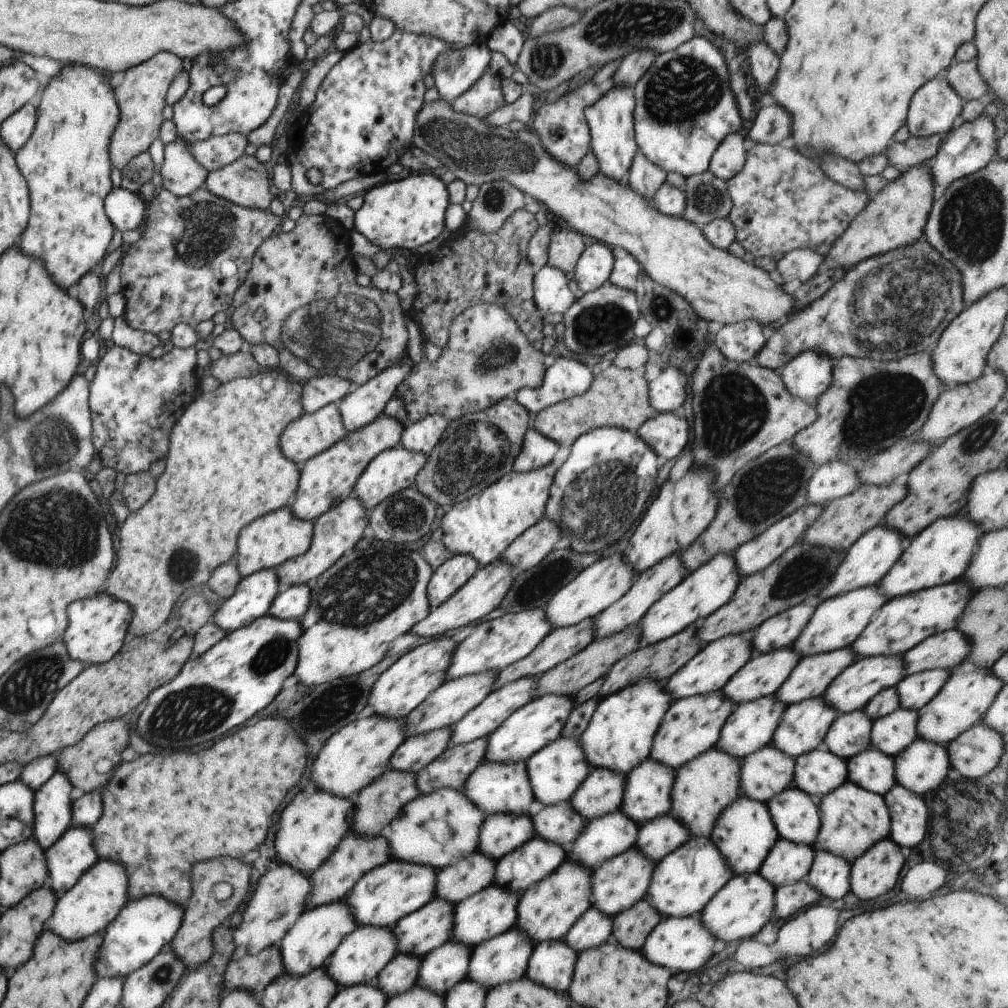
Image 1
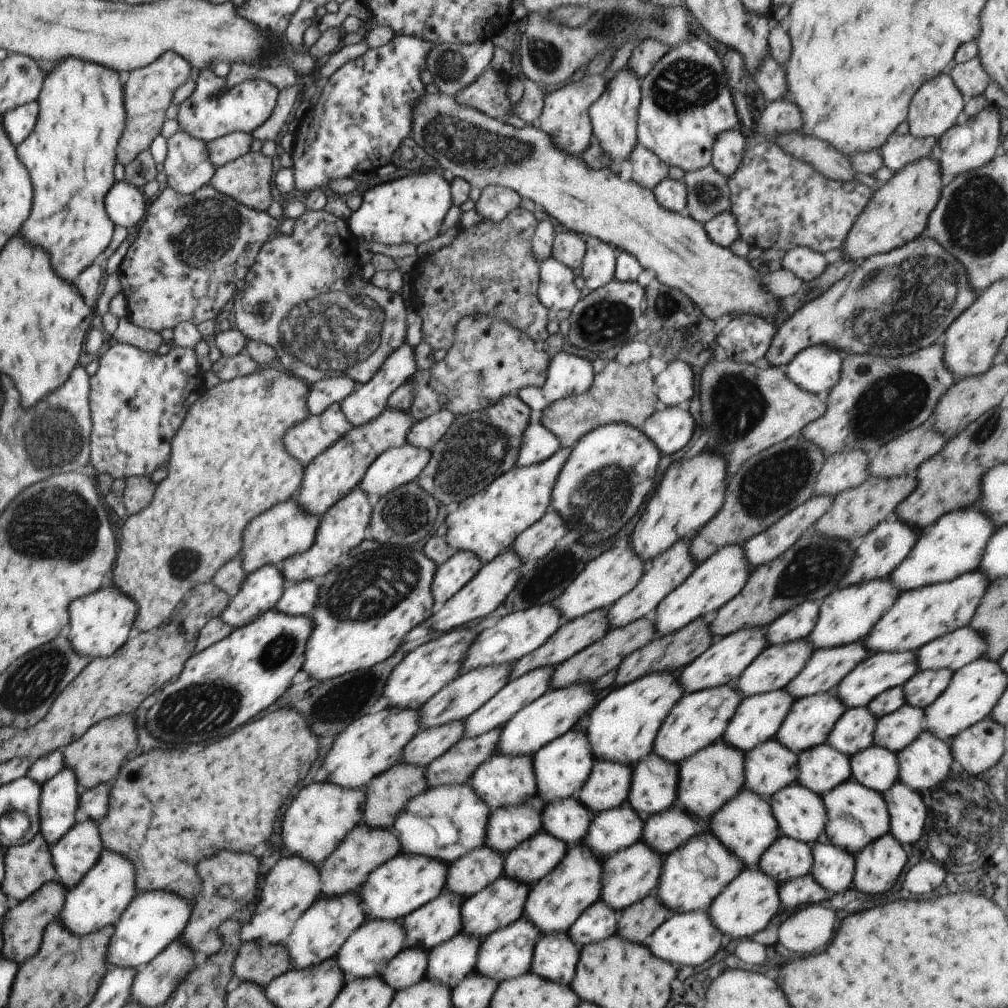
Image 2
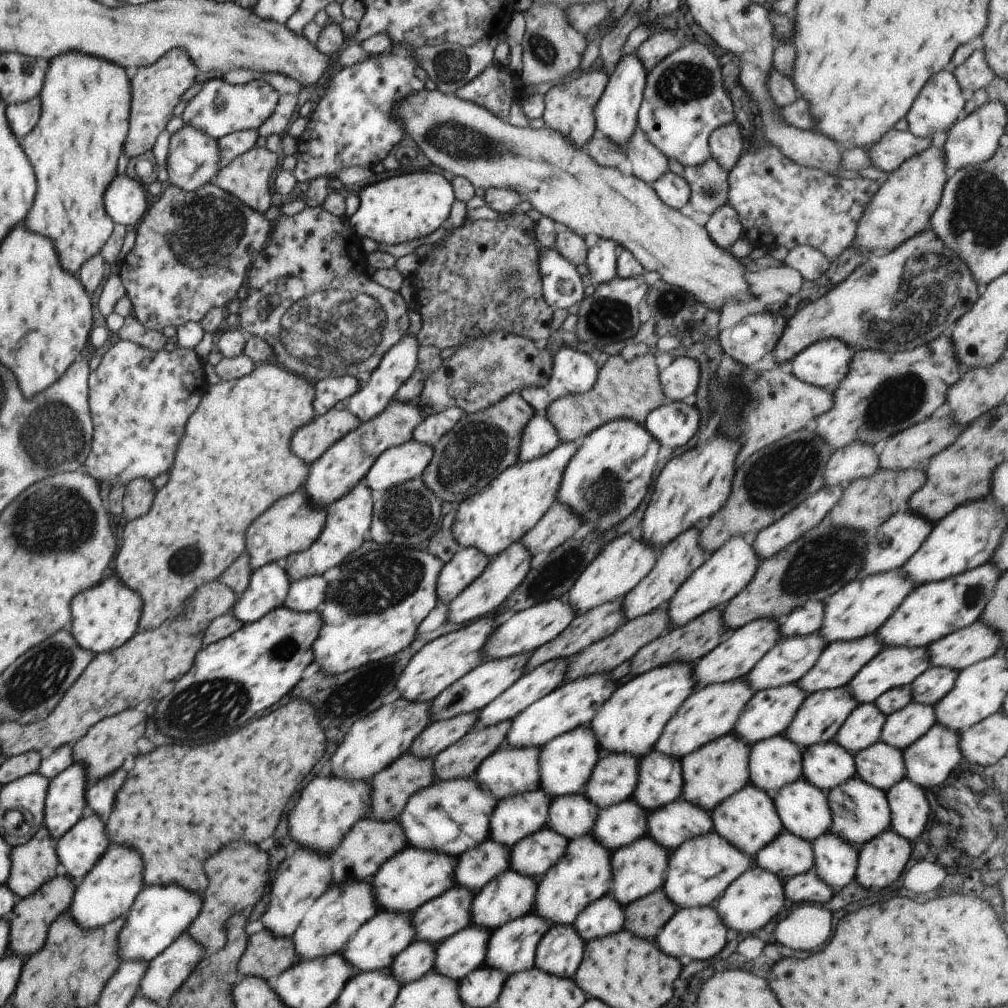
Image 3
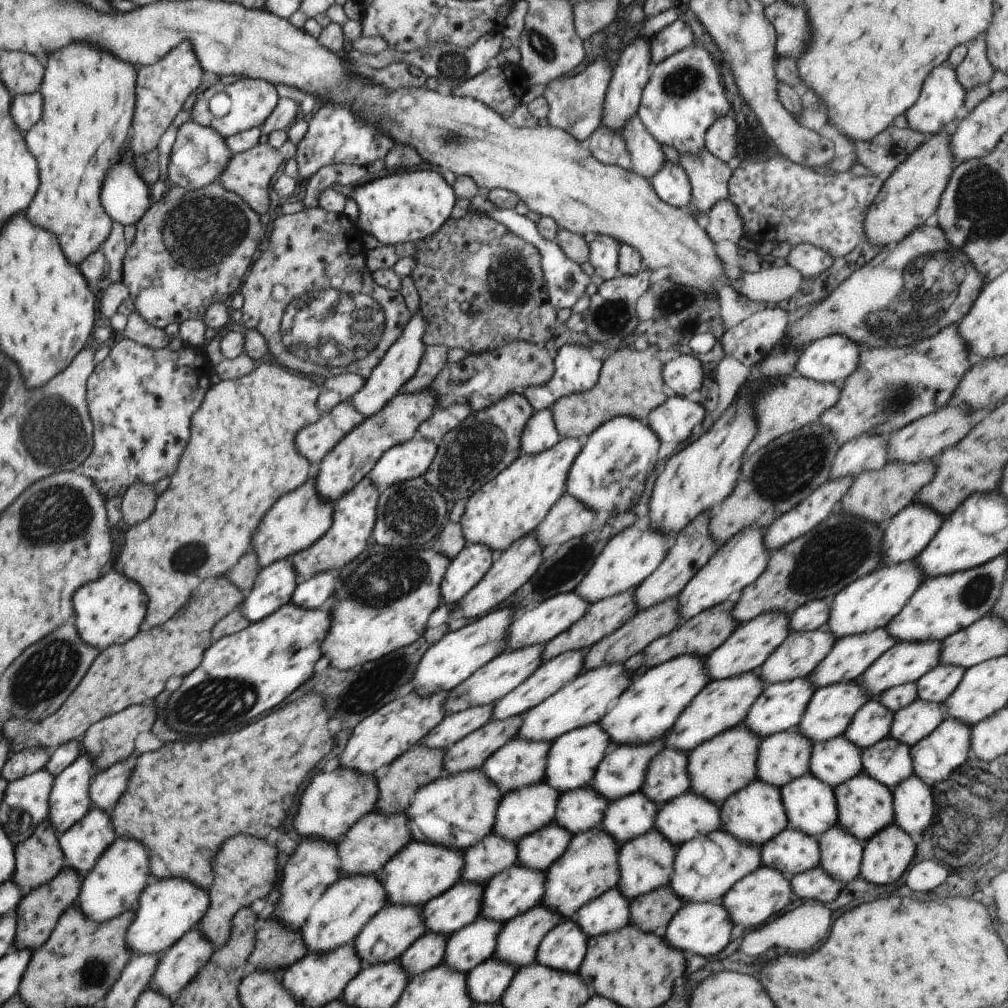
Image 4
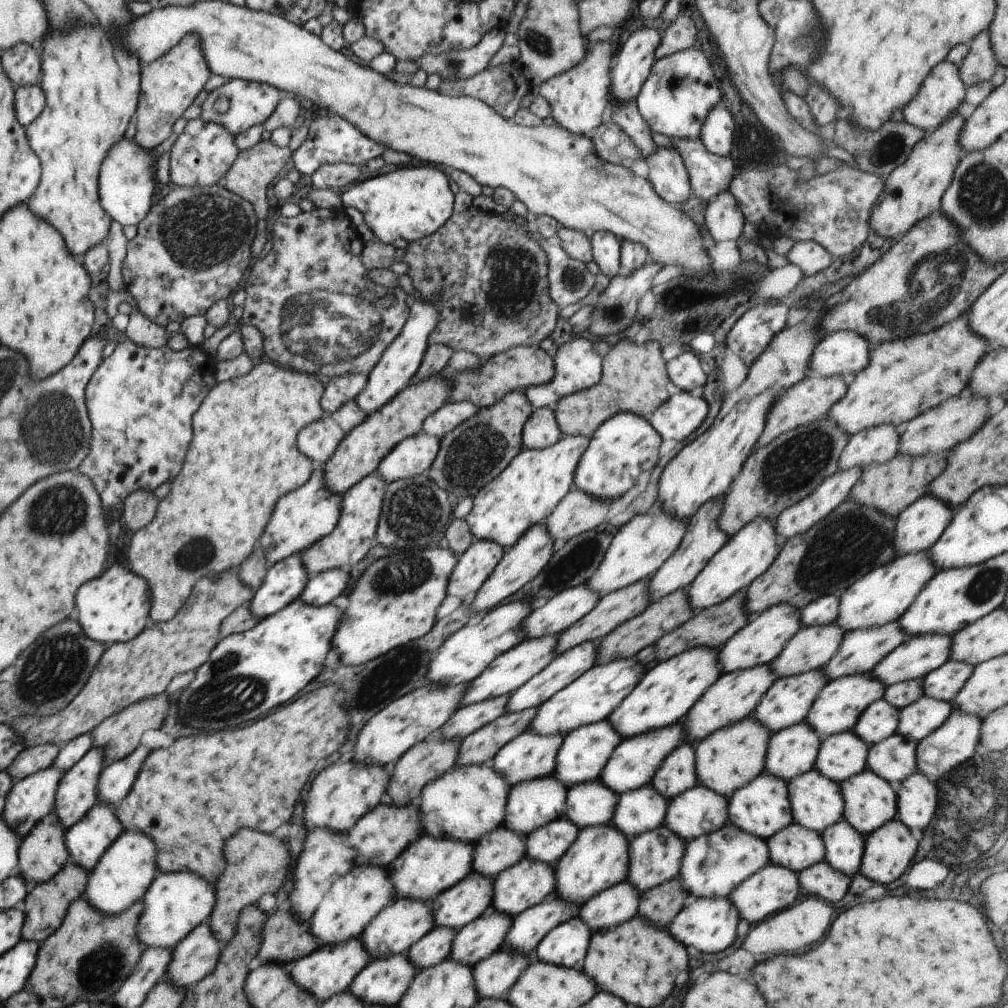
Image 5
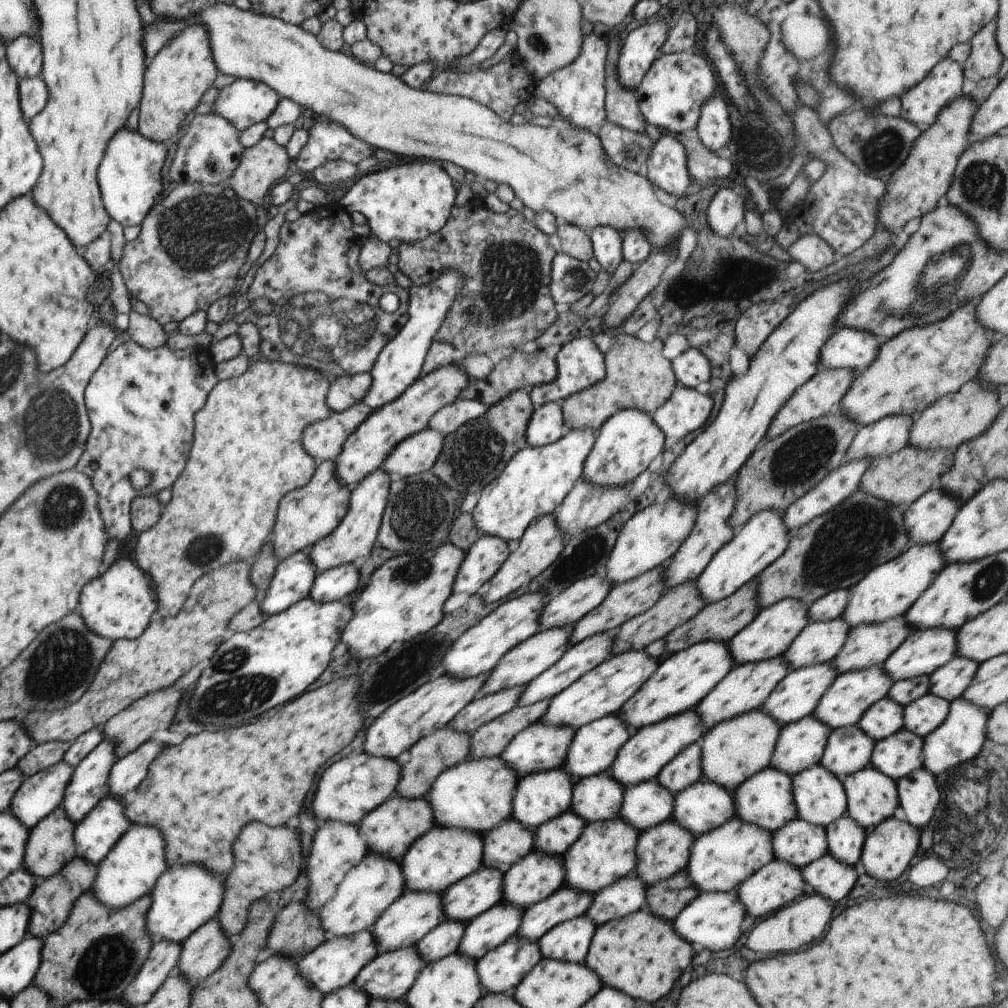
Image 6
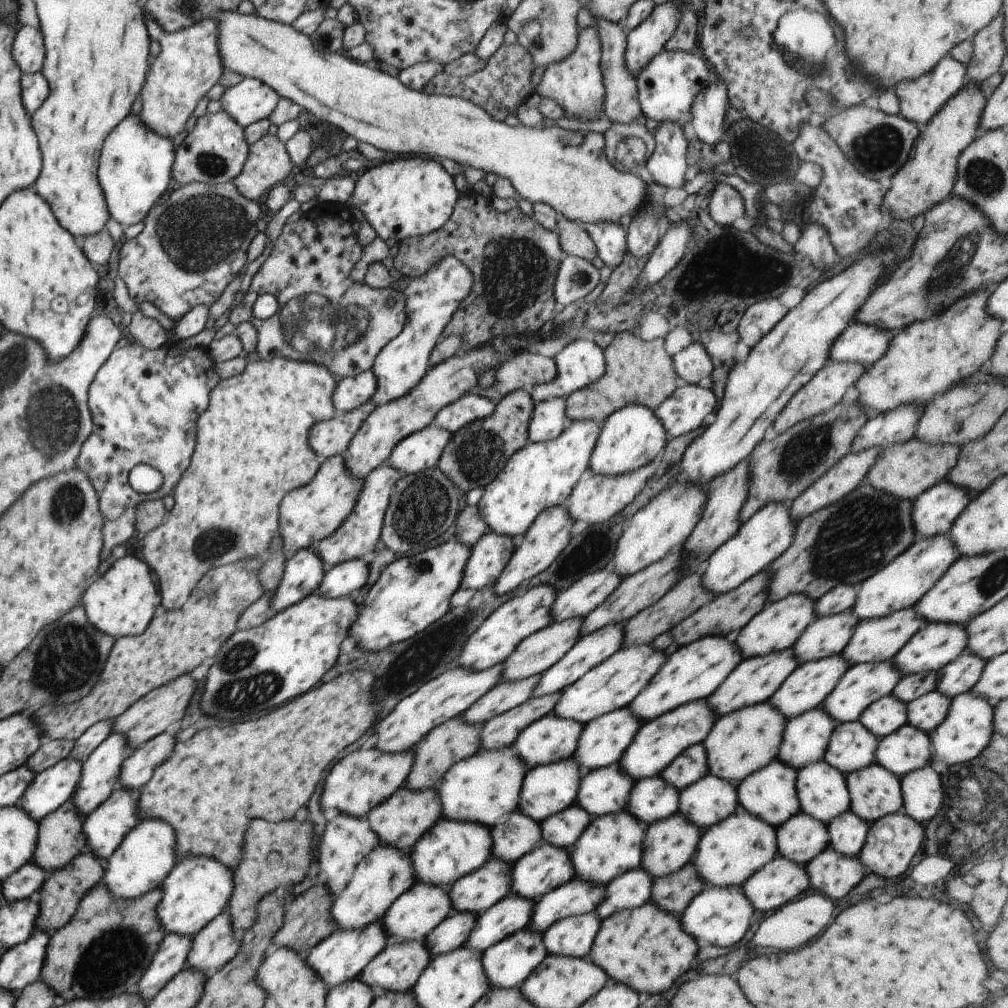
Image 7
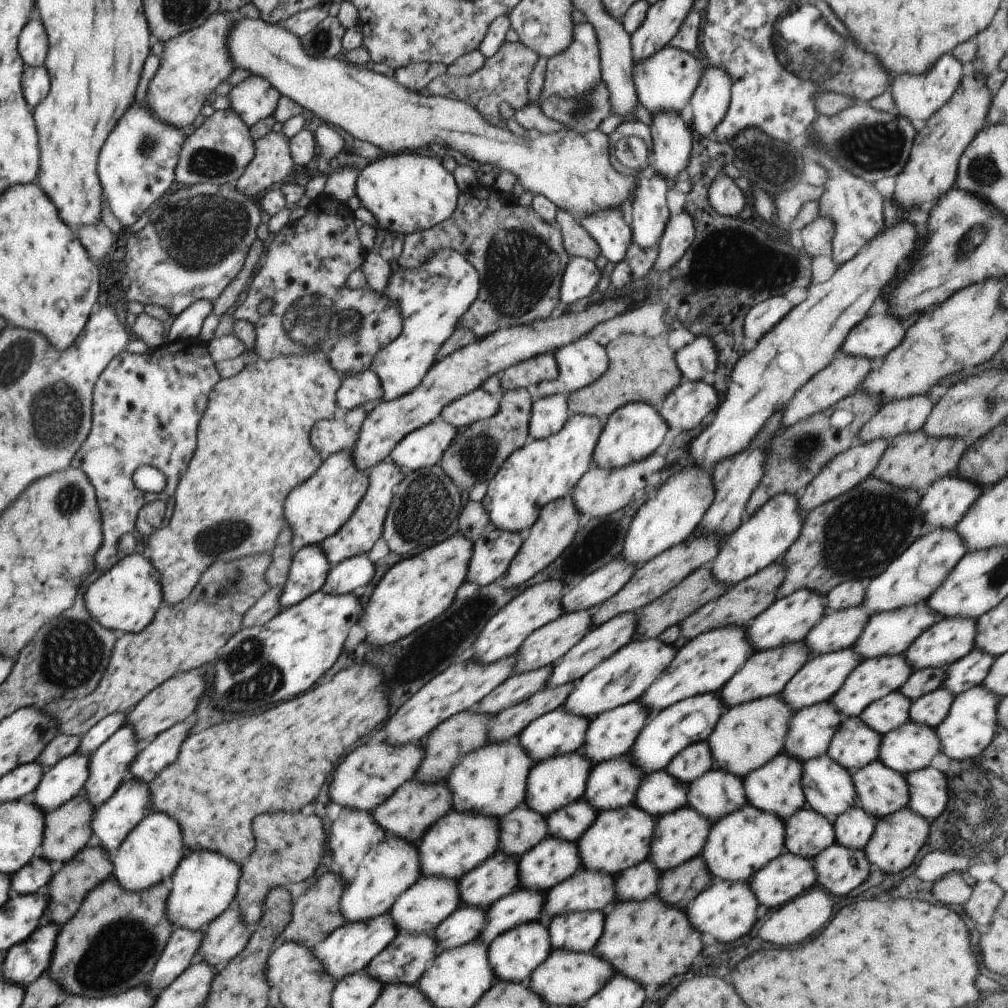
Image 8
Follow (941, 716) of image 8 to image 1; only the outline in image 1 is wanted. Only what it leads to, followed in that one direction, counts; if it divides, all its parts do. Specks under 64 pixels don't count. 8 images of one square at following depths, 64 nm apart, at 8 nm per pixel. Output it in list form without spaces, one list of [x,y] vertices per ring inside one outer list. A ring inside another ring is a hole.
[[[899,707],[894,712],[873,721],[872,747],[882,750],[886,756],[898,756],[918,737],[918,712]]]

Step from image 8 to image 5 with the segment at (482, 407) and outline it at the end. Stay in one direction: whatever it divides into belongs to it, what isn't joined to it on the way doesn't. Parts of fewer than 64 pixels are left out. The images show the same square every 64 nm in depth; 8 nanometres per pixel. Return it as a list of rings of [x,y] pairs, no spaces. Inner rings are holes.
[[[468,401],[448,402],[424,421],[422,431],[441,439],[458,424],[472,418],[480,408]]]

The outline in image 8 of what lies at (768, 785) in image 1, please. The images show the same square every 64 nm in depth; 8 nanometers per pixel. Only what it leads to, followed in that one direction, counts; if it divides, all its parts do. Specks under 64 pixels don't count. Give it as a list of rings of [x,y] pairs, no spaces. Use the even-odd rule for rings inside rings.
[[[830,699],[798,710],[790,720],[783,750],[802,763],[827,754],[830,741],[843,719],[830,704]]]

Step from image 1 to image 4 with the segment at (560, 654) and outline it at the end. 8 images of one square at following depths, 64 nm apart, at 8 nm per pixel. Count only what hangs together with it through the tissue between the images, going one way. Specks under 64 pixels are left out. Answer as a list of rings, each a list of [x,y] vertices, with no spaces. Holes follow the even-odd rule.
[[[636,588],[626,590],[616,596],[610,596],[600,600],[586,611],[586,614],[577,620],[570,628],[567,628],[564,632],[561,632],[558,636],[555,636],[550,642],[546,643],[544,650],[542,650],[542,660],[548,661],[564,652],[570,652],[570,650],[583,650],[588,649],[593,644],[596,644],[599,640],[602,640],[608,634],[612,634],[614,630],[618,630],[622,624],[628,622],[631,618],[634,618],[639,613],[638,604],[636,604]]]

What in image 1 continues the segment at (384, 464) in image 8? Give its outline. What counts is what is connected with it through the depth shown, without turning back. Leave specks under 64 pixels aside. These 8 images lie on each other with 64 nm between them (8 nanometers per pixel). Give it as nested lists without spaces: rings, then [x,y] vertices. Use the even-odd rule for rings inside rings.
[[[355,493],[339,502],[338,506],[333,506],[321,514],[314,521],[314,534],[312,534],[310,548],[304,554],[286,560],[275,571],[278,574],[280,592],[294,585],[313,583],[322,572],[326,572],[332,564],[336,564],[344,553],[354,549],[354,546],[364,537],[363,532],[369,523],[369,514],[370,512],[362,506],[362,502],[358,500]]]

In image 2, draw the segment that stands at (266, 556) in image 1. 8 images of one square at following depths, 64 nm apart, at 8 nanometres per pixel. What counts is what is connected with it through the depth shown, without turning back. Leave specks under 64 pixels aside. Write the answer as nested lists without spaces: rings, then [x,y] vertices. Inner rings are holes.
[[[296,496],[272,506],[266,514],[262,514],[262,518],[258,518],[258,522],[254,522],[254,526],[250,526],[250,530],[246,530],[246,540],[240,554],[246,575],[256,572],[263,566],[274,565],[280,560],[285,561],[290,556],[306,552],[314,544],[320,520],[320,516],[306,514],[298,506]]]

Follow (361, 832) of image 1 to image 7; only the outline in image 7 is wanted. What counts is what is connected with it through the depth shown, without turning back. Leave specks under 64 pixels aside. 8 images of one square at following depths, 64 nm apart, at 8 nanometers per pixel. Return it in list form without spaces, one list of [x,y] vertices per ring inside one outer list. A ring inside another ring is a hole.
[[[459,715],[433,728],[412,748],[414,750],[414,766],[412,766],[410,774],[408,774],[405,786],[408,786],[414,792],[438,786],[442,782],[444,774],[450,770],[451,766],[480,750],[482,727],[482,724],[480,726],[466,724],[464,718]]]

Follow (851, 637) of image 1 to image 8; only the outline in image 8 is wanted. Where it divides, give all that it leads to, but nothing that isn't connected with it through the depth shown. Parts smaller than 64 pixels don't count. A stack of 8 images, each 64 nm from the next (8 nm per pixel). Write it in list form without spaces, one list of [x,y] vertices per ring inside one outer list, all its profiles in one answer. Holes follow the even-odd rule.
[[[936,528],[925,531],[882,574],[867,581],[866,598],[861,606],[871,615],[875,615],[927,601],[968,552],[968,546],[960,538],[958,530]]]

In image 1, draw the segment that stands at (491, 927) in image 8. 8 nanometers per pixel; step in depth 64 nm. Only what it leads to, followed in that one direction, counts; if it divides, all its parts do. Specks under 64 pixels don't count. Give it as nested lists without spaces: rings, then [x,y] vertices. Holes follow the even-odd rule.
[[[448,940],[422,959],[418,970],[418,986],[446,995],[453,986],[468,976],[473,948]]]

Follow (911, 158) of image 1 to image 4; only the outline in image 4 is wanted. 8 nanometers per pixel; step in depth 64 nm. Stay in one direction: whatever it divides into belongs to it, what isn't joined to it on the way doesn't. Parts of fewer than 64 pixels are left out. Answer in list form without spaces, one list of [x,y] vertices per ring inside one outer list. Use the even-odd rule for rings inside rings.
[[[892,124],[890,128],[882,130],[882,134],[878,134],[876,138],[872,138],[870,142],[862,142],[862,140],[852,140],[848,138],[850,142],[853,143],[853,150],[856,152],[857,162],[862,164],[866,170],[872,172],[876,175],[886,175],[894,172],[894,169],[898,165],[902,164],[909,156],[920,146],[924,144],[924,141],[928,140],[928,137],[922,134],[922,132],[916,132],[912,128],[898,128],[895,124]]]

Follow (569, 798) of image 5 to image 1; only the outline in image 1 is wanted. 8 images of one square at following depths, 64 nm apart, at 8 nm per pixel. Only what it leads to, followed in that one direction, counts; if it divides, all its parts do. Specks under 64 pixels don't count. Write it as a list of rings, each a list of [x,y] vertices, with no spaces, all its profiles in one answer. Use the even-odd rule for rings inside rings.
[[[569,801],[546,805],[538,814],[532,815],[532,824],[537,836],[556,842],[566,850],[576,844],[578,836],[582,836],[587,821],[574,812]]]

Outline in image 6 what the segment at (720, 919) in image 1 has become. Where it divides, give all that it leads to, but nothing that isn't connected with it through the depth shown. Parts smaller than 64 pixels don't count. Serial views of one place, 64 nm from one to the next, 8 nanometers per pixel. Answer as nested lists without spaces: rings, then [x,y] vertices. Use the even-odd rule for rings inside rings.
[[[776,858],[749,876],[736,890],[740,902],[746,908],[746,915],[759,919],[792,904],[806,892],[807,887],[801,869]]]

